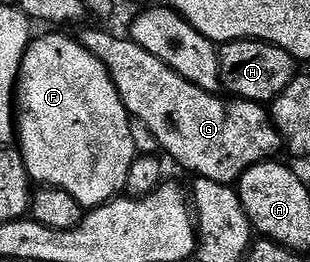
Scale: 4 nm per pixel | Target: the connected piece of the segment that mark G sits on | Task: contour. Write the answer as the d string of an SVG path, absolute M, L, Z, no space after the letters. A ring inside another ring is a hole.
M95 29L99 30L81 34L83 47L105 64L128 114L159 141L168 159L171 157L187 170L196 170L198 177L229 186L238 183L249 168L280 153L279 133L266 105L237 97L228 100L205 92L197 84L177 76L177 72L161 64L157 56L145 52L130 37L118 38L106 34L103 31L106 29Z

